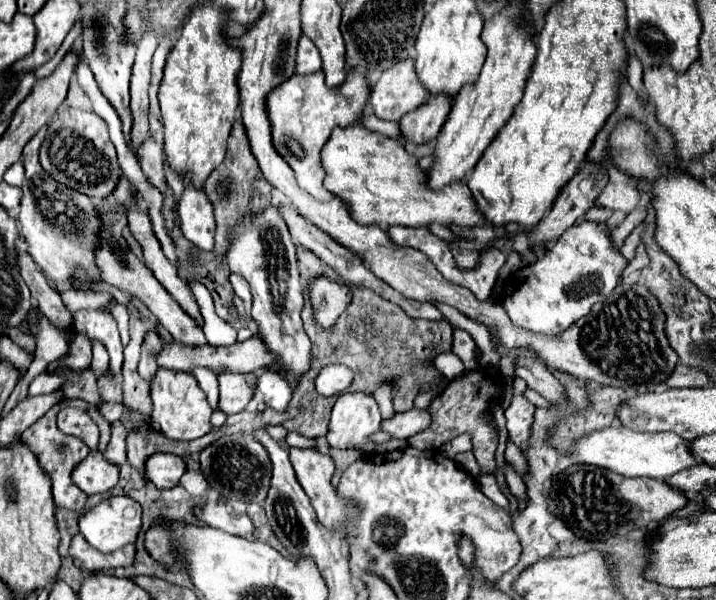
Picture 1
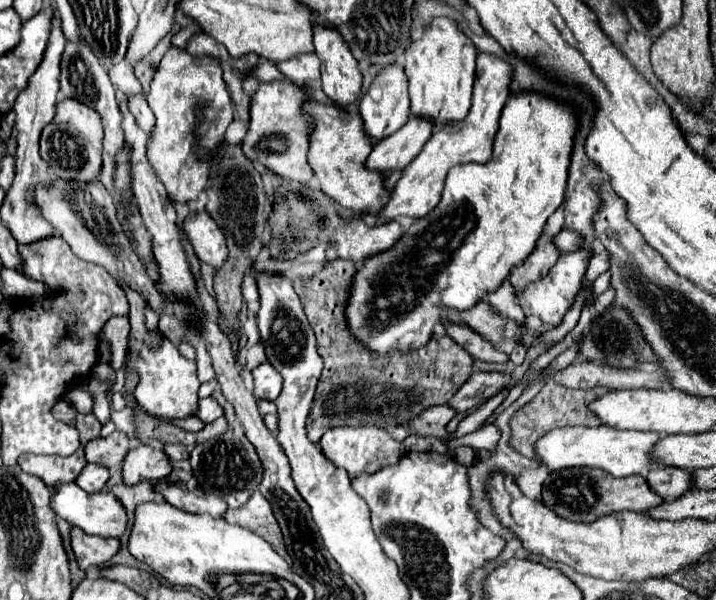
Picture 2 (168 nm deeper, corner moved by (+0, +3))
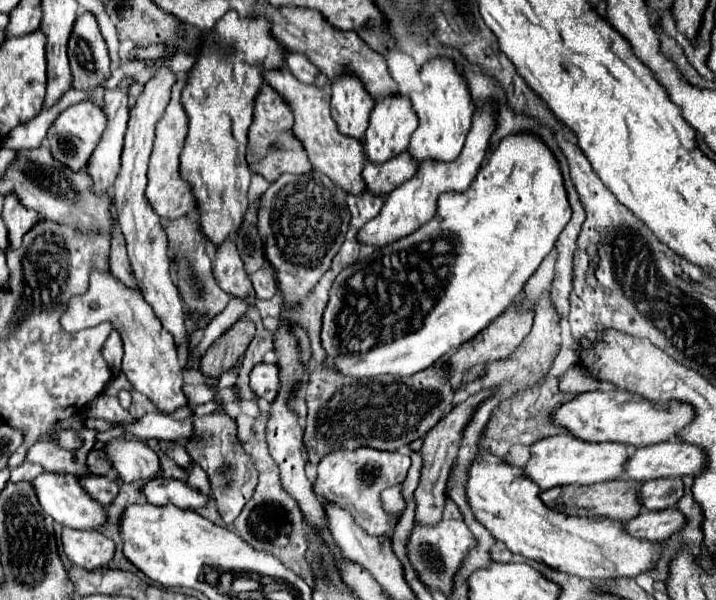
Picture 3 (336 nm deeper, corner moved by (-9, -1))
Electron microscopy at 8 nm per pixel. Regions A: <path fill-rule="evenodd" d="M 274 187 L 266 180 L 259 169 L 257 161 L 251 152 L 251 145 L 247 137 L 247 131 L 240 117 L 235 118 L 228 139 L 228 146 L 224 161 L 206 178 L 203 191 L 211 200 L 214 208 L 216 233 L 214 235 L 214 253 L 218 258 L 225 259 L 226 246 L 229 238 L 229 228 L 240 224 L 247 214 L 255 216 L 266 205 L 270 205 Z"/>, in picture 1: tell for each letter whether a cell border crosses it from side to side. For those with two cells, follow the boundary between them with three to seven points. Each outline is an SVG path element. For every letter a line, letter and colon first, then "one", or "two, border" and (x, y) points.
A: one

